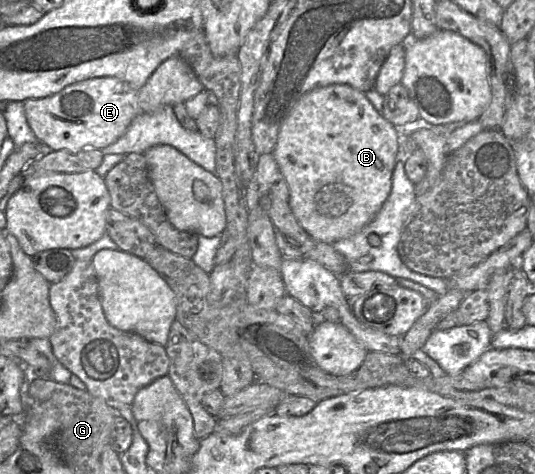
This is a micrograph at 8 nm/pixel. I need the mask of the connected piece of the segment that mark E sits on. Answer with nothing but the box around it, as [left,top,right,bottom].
[23,55,204,153]

